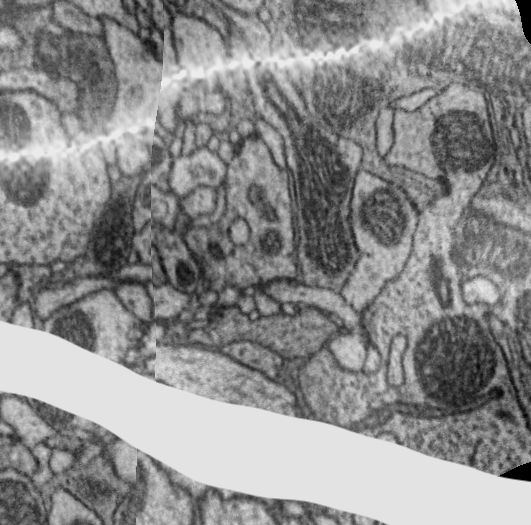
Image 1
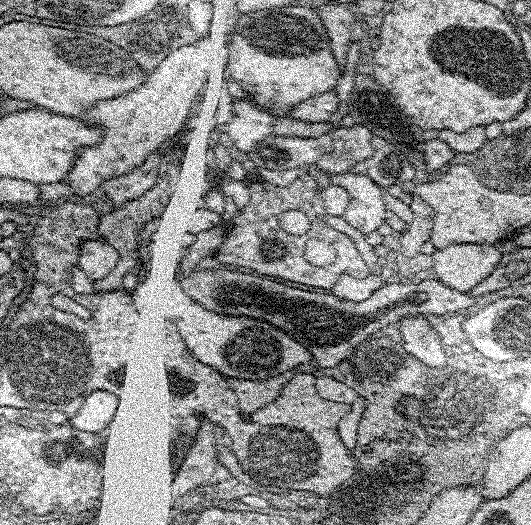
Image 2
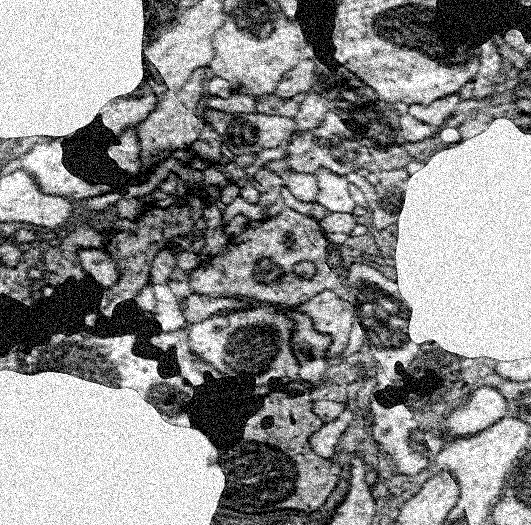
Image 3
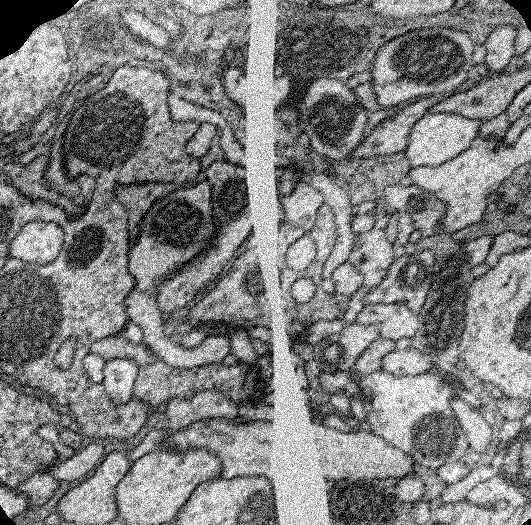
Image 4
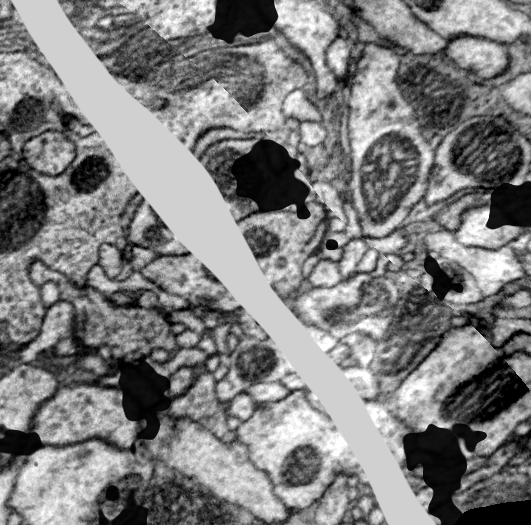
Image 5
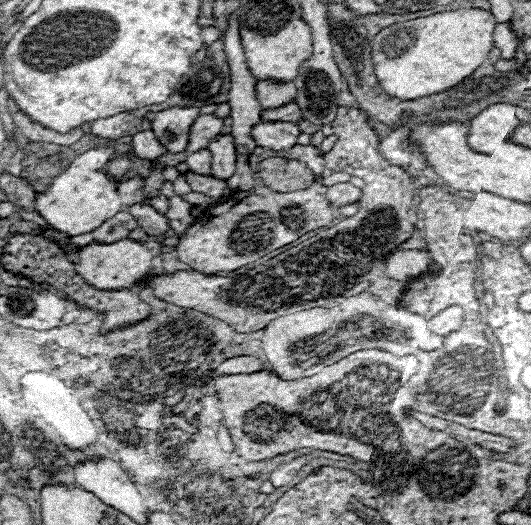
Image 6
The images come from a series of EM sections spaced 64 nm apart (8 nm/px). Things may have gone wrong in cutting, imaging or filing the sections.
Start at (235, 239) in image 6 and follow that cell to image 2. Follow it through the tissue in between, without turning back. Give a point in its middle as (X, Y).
(256, 242)

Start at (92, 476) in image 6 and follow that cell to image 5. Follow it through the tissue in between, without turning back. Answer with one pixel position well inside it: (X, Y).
(487, 59)

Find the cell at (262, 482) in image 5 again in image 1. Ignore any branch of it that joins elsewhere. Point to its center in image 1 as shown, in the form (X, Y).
(208, 379)

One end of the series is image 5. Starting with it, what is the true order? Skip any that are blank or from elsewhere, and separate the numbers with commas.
5, 3, 4, 2, 1, 6

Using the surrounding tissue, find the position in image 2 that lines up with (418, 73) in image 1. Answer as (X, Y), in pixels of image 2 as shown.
(375, 443)

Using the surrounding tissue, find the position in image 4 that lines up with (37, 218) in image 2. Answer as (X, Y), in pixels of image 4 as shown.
(103, 441)

